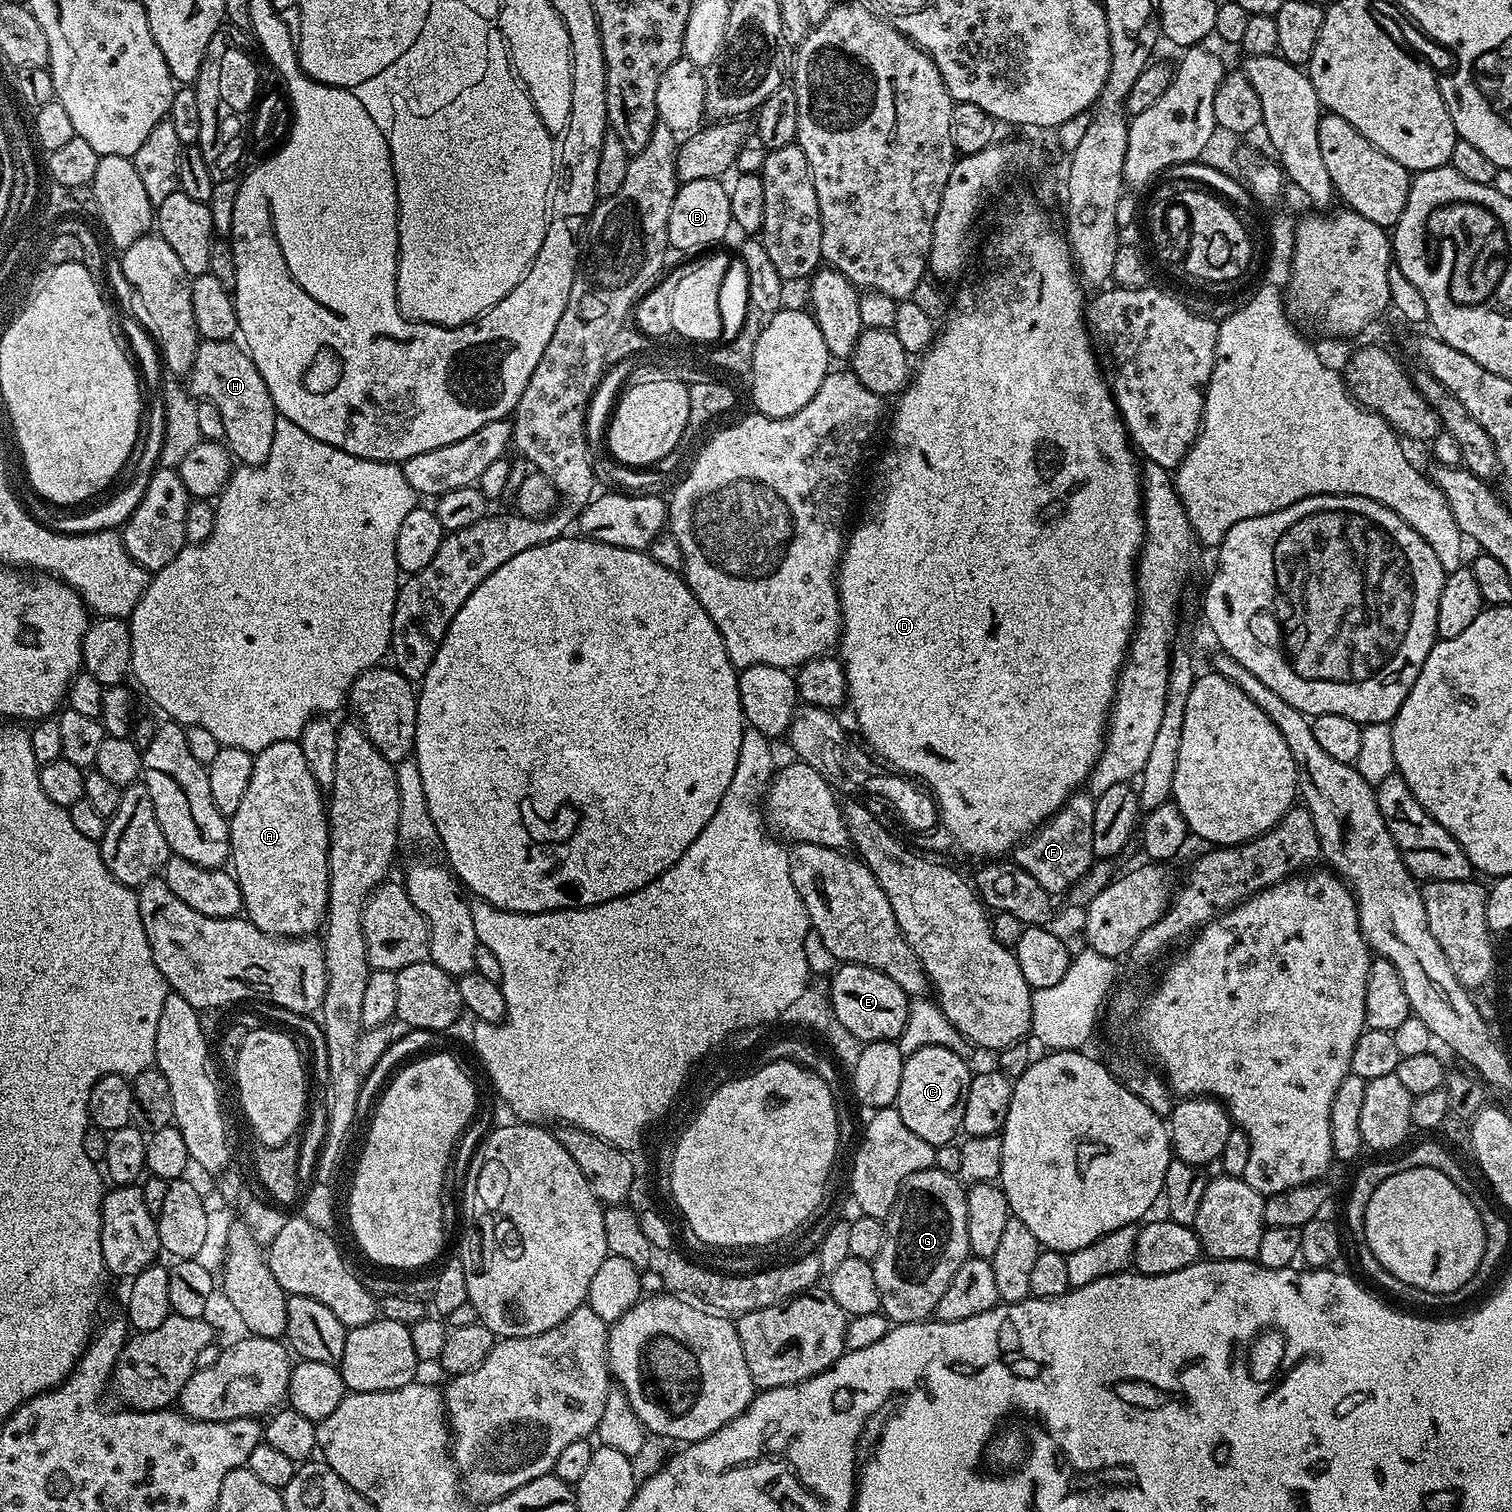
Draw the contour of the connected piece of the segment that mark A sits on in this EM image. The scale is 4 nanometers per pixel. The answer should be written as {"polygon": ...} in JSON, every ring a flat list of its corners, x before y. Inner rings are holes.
{"polygon":[[297,741,274,742,274,746,255,753,246,798,242,798,228,822,232,847,230,871,240,887,246,919,267,936,311,937,328,914,328,813,325,797,320,795,322,789,316,784]]}

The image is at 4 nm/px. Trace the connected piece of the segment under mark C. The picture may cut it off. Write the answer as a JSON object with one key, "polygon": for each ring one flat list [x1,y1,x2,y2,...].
{"polygon":[[922,1046,922,1050,914,1050,914,1054,904,1058,902,1086,898,1086,894,1106,906,1127,934,1146,953,1143,957,1139,956,1131,963,1129,966,1098,974,1075,964,1058,946,1046]]}

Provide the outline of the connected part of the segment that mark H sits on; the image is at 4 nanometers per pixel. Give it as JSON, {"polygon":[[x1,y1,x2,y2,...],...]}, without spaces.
{"polygon":[[201,340,194,366,186,374,186,388,193,397,213,403,218,408,225,427,226,447,241,465,264,464,266,458,270,458,270,446,274,446,274,426,278,413,270,398,270,390,266,390,266,382,262,382,262,374,258,374,254,362,239,343,232,340]]}

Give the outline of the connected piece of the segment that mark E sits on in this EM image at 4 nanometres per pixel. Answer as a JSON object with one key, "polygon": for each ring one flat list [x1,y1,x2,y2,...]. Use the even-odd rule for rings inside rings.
{"polygon":[[841,963,837,968,840,969,832,976,830,999,833,1012,839,1022,842,1022,843,1026,854,1034,854,1037,863,1042,899,1041,902,1030,906,1026,910,999,902,990,902,986,898,986,898,982,894,982,894,978,886,978,886,974,882,974,870,966]]}

